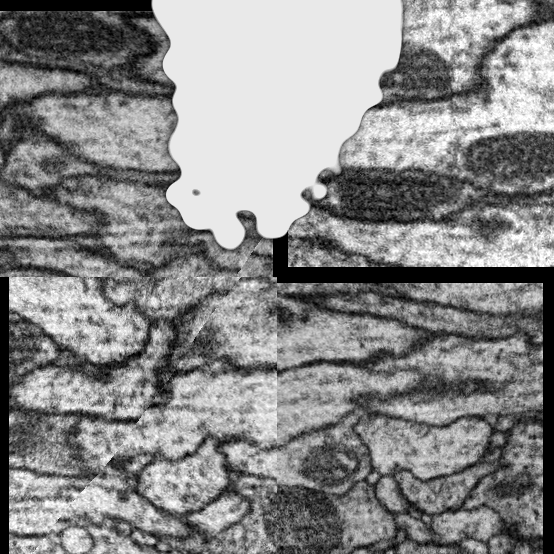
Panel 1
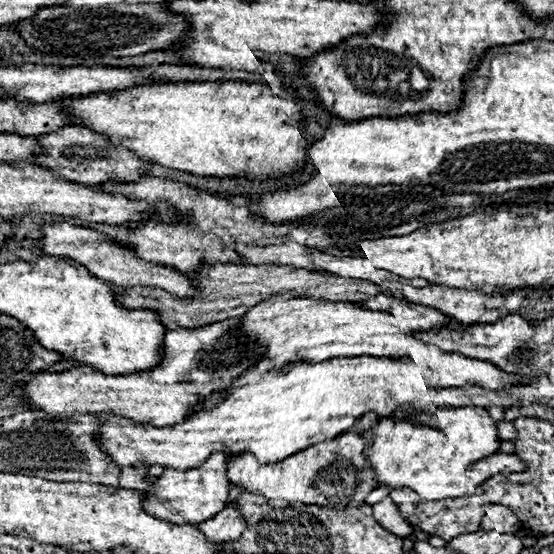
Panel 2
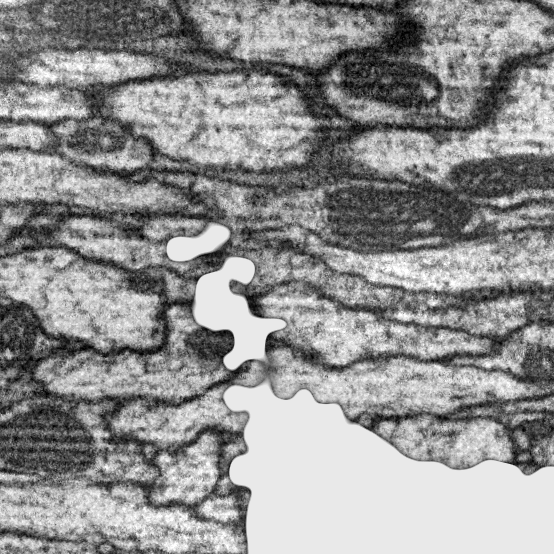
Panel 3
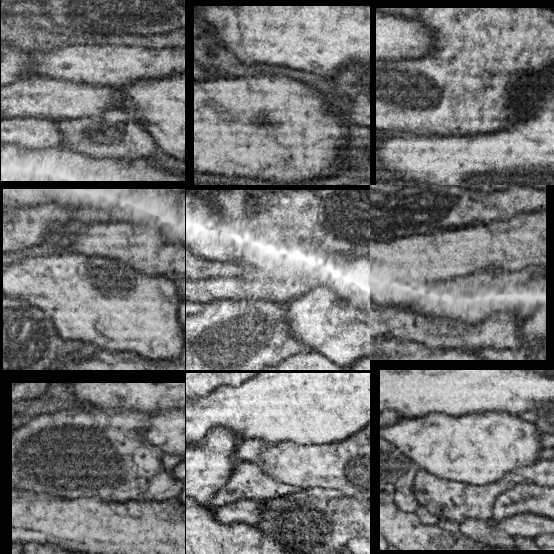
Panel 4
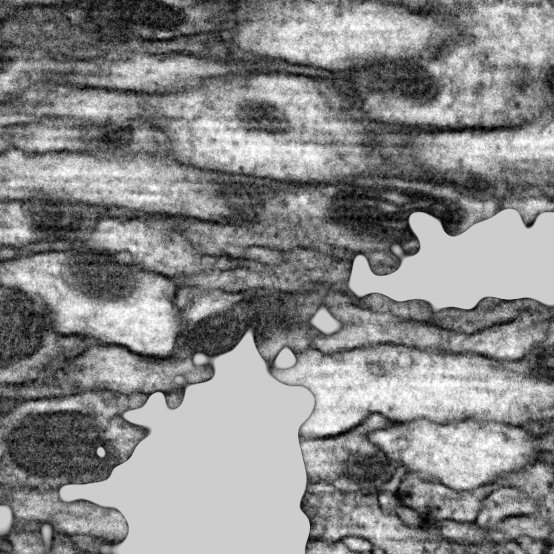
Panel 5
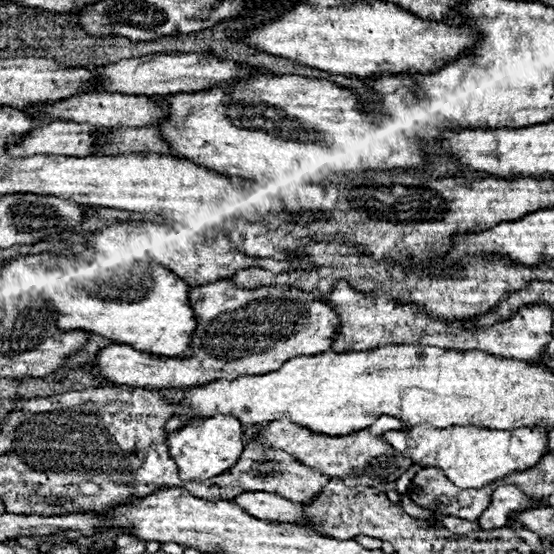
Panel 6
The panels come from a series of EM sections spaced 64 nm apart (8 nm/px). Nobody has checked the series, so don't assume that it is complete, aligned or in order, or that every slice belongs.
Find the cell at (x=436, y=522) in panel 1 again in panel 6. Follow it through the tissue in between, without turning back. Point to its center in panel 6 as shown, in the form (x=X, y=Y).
(x=544, y=521)

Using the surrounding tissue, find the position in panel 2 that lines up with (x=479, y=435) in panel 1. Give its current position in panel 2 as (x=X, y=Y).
(x=479, y=427)

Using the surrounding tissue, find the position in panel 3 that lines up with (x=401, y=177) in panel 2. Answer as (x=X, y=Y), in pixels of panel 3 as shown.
(x=413, y=183)

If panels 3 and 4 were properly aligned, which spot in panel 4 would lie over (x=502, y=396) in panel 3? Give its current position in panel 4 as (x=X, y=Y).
(x=519, y=393)

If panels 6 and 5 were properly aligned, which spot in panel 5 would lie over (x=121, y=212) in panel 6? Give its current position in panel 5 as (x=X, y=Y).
(x=130, y=209)

